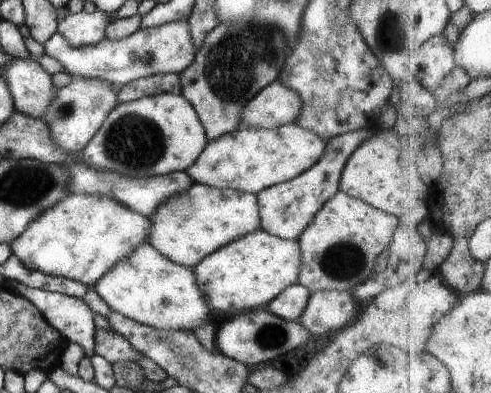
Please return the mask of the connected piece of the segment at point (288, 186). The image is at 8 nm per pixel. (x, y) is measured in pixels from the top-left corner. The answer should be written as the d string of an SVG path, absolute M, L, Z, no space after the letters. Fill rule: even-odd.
M375 127L365 129L356 129L338 135L337 137L327 140L325 151L323 151L319 161L311 165L309 169L303 171L287 181L272 185L257 192L257 203L259 203L259 215L261 216L261 229L273 236L286 240L297 240L307 225L313 221L315 213L337 193L339 181L343 167L349 157L361 142L365 141L375 132Z

